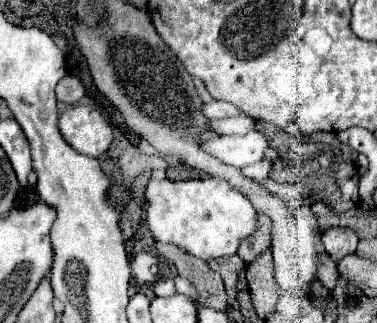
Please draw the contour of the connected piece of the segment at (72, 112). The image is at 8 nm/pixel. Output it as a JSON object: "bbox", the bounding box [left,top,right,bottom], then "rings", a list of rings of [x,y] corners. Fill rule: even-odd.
{"bbox":[57,106,113,158],"rings":[[[69,106],[59,114],[57,126],[73,150],[93,158],[107,152],[113,138],[111,126],[93,106]]]}

